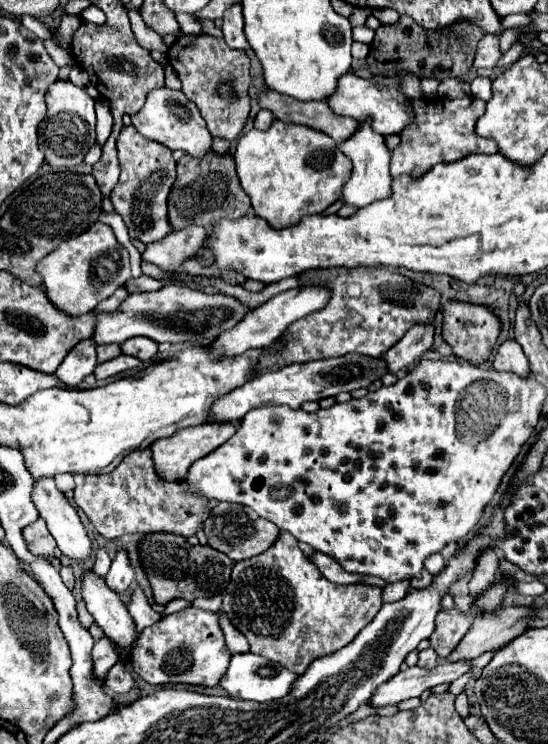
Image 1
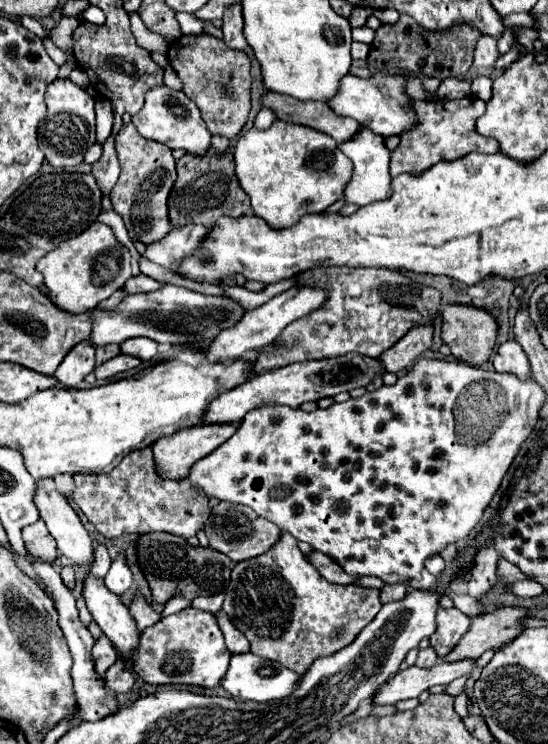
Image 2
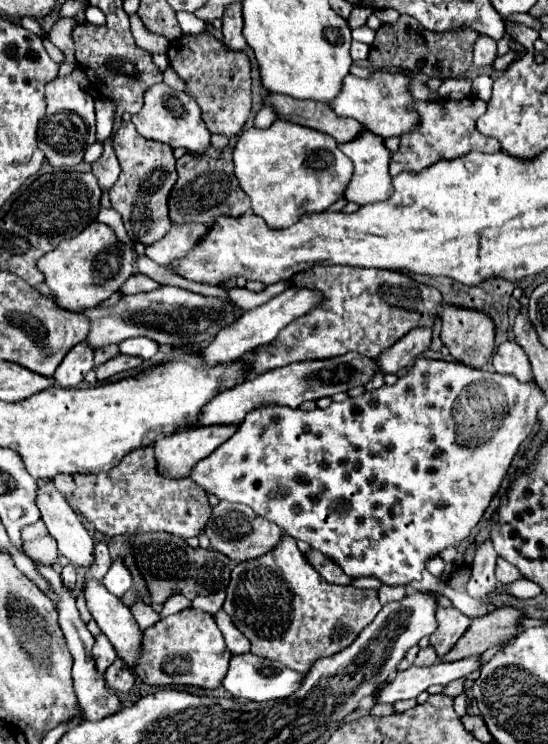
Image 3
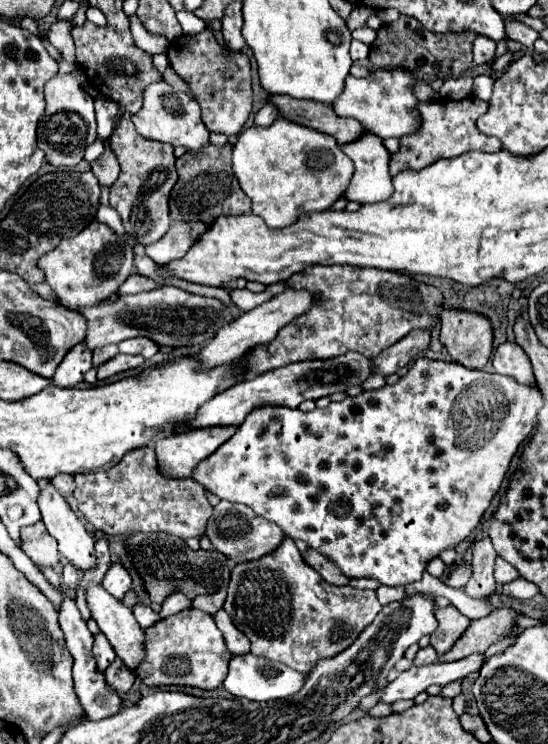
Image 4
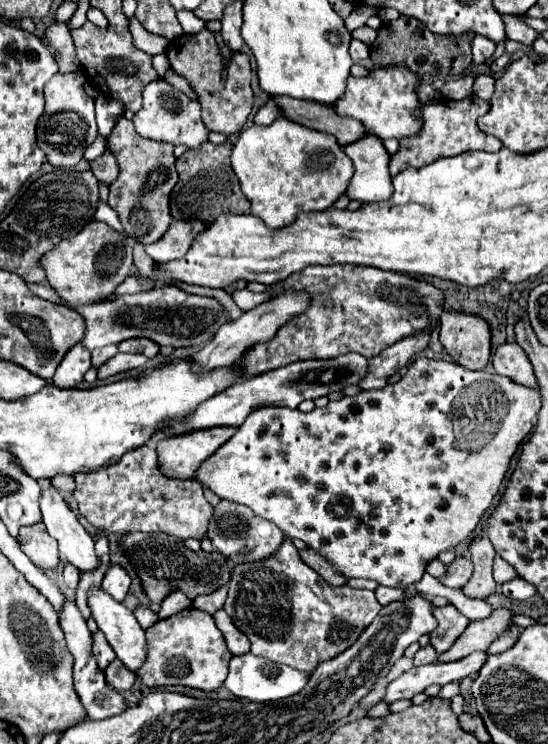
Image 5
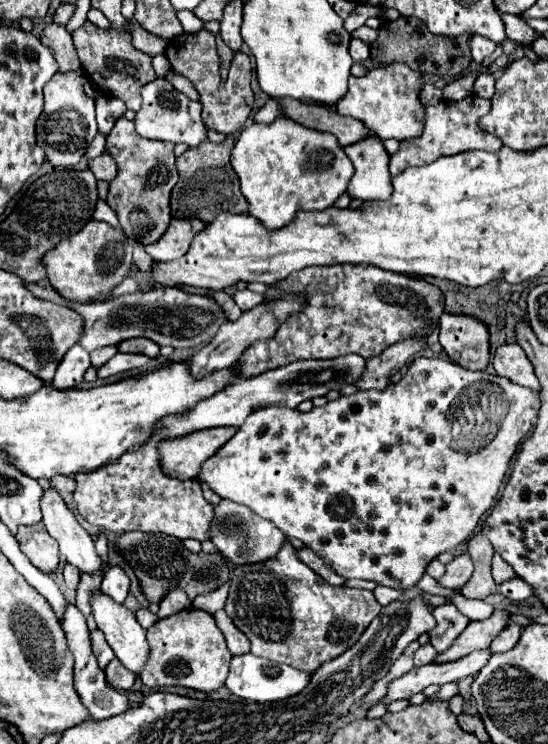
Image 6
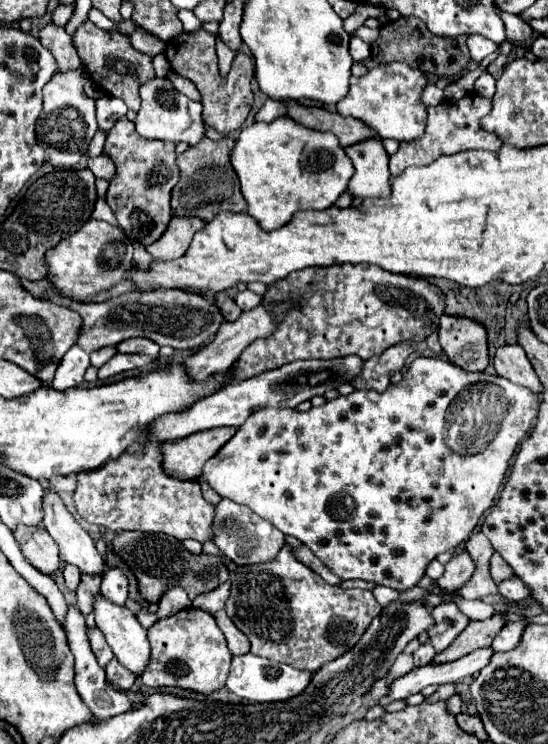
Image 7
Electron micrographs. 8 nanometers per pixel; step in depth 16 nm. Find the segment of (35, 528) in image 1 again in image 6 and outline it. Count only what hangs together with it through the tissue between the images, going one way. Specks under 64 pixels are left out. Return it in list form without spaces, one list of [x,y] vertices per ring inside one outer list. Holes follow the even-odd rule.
[[[44,524],[34,526],[20,526],[16,540],[22,548],[22,552],[30,558],[30,562],[40,568],[42,572],[56,570],[58,566],[58,548],[56,540],[46,532]]]

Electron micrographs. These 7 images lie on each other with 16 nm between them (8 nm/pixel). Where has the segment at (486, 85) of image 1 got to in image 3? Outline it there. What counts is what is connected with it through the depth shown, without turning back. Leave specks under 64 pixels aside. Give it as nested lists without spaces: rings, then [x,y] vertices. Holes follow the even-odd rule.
[[[476,76],[474,82],[472,82],[472,94],[488,102],[490,96],[492,96],[492,78],[488,78],[488,76]]]

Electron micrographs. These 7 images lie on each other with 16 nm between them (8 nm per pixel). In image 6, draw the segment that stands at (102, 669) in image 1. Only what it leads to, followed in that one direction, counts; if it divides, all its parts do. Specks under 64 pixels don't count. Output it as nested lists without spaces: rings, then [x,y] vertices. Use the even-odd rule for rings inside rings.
[[[100,630],[90,632],[90,638],[92,638],[92,652],[94,652],[96,660],[98,660],[98,666],[106,668],[114,660],[112,648],[108,646],[108,642],[106,642],[106,638],[104,638],[104,634]]]

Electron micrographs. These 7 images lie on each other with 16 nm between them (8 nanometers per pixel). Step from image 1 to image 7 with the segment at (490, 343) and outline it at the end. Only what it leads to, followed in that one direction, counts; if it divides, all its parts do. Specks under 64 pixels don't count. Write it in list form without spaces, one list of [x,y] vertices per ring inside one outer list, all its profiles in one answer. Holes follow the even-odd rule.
[[[442,314],[440,346],[444,348],[452,364],[470,372],[486,370],[490,362],[484,324],[476,320],[466,320],[466,316]]]

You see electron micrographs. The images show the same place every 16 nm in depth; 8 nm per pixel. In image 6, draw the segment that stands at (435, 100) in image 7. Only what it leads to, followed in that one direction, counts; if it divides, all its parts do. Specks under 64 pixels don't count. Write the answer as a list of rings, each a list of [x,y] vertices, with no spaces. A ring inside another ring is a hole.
[[[432,82],[422,84],[422,88],[420,88],[420,102],[422,104],[438,104],[440,100],[442,100],[442,90],[434,88]]]

